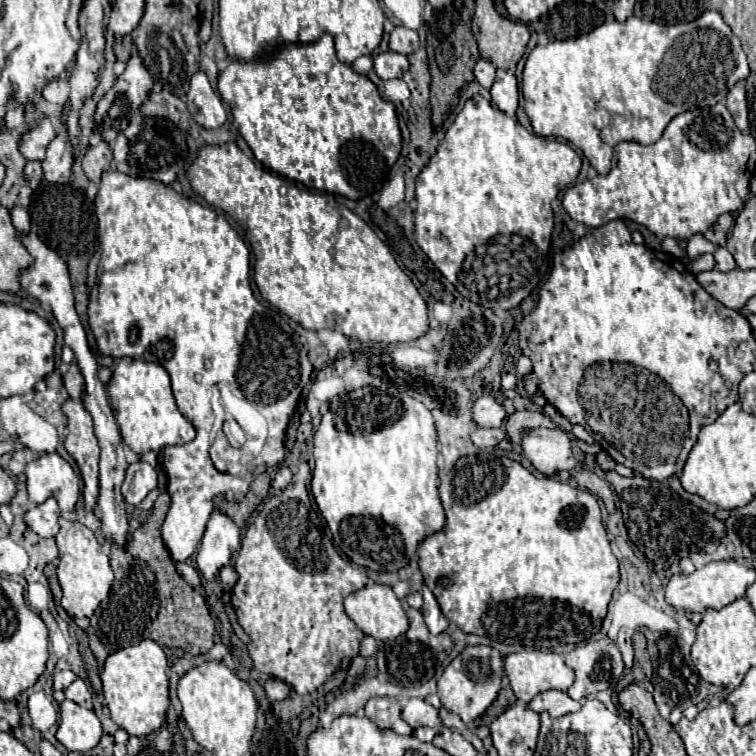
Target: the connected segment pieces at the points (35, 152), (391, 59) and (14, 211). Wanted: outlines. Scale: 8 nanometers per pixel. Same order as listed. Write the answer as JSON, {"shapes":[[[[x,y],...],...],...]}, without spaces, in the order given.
{"shapes":[[[[49,116],[39,118],[33,128],[29,128],[27,132],[21,134],[21,142],[19,142],[21,156],[25,160],[43,160],[47,144],[53,140],[55,134],[57,134],[57,130],[55,130],[55,124],[51,122],[51,118]]],[[[385,52],[375,58],[375,72],[381,80],[401,78],[403,72],[407,72],[407,56],[397,52]]],[[[13,206],[13,208],[11,208],[11,218],[13,218],[13,224],[15,224],[19,230],[29,230],[29,214],[27,214],[25,208]]]]}

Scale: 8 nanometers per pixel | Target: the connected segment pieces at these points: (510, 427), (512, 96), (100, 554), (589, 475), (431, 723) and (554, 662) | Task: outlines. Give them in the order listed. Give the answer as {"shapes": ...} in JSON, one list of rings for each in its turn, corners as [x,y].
{"shapes":[[[[523,410],[523,412],[513,412],[507,420],[505,420],[505,428],[507,428],[507,434],[513,442],[513,446],[519,446],[523,434],[527,430],[533,430],[533,428],[555,428],[555,424],[545,416],[541,414],[539,410]]],[[[503,68],[497,70],[495,84],[491,86],[491,100],[499,110],[503,110],[509,116],[515,116],[519,102],[519,86],[511,70],[503,70]]],[[[61,518],[59,524],[61,524],[61,530],[55,536],[55,540],[57,540],[57,548],[59,548],[57,576],[59,576],[59,584],[63,588],[61,606],[73,618],[83,618],[83,616],[91,618],[95,608],[101,604],[101,600],[105,600],[109,596],[109,590],[113,584],[109,556],[87,526],[65,520],[65,518]]],[[[575,470],[573,472],[573,478],[577,480],[577,484],[585,490],[589,490],[591,494],[599,496],[607,508],[607,512],[613,512],[615,510],[615,502],[613,502],[613,492],[611,492],[611,486],[607,480],[599,478],[597,474],[593,472],[587,472],[587,470]]],[[[411,698],[407,702],[407,706],[403,708],[403,718],[413,728],[419,728],[419,726],[439,728],[439,724],[441,724],[439,710],[435,706],[431,706],[431,704],[427,704],[423,698]]],[[[535,648],[535,650],[523,650],[505,656],[505,672],[509,674],[509,684],[517,696],[519,702],[529,704],[537,694],[547,690],[567,690],[575,682],[575,672],[565,664],[563,656],[557,652],[551,652],[547,648]]]]}

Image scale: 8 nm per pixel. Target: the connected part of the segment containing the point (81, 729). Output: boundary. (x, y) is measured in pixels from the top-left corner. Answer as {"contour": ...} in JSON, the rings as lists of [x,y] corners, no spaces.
{"contour":[[[65,700],[59,710],[61,722],[57,730],[57,740],[75,752],[87,752],[97,746],[101,738],[101,722],[93,710],[87,710],[71,700]]]}

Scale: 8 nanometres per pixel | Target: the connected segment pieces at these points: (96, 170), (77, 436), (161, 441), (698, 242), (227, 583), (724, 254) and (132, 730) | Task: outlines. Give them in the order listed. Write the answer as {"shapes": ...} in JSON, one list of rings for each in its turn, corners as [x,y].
{"shapes":[[[[103,138],[99,140],[97,146],[91,146],[83,158],[83,170],[89,176],[89,180],[99,182],[101,172],[111,168],[111,160],[113,160],[113,152],[111,152],[111,144],[105,142]]],[[[65,400],[63,412],[69,420],[65,448],[75,458],[81,478],[83,478],[83,496],[85,508],[91,512],[97,506],[99,498],[99,444],[93,434],[93,422],[79,400]]],[[[121,358],[109,382],[109,400],[123,436],[123,442],[135,452],[161,450],[169,444],[185,444],[195,438],[195,426],[185,418],[173,398],[167,370],[155,362]]],[[[695,234],[695,236],[689,240],[689,244],[687,244],[687,250],[685,250],[685,258],[683,258],[683,262],[687,262],[689,258],[695,258],[695,256],[699,256],[699,254],[713,254],[715,250],[716,245],[706,240],[706,238],[703,238],[701,234]]],[[[223,566],[223,568],[219,570],[219,578],[221,578],[223,588],[225,588],[225,590],[231,590],[233,584],[237,582],[237,572],[235,572],[233,566]]],[[[717,248],[717,252],[715,252],[715,270],[719,270],[719,272],[735,270],[735,260],[725,248]]],[[[141,640],[135,646],[121,648],[107,656],[101,680],[103,694],[111,718],[117,726],[129,732],[129,736],[145,736],[159,730],[169,706],[169,682],[167,682],[167,656],[163,648],[153,640]]]]}

